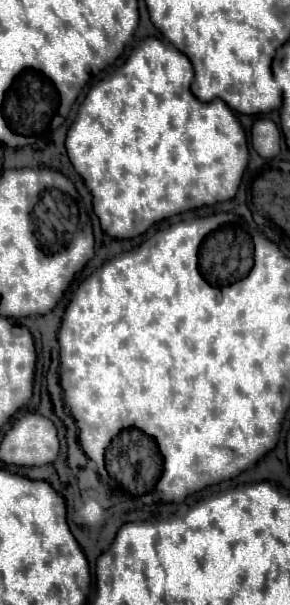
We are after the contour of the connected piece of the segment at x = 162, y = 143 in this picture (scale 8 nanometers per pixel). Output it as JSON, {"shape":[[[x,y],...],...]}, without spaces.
{"shape":[[[145,39],[133,53],[131,57],[125,61],[123,67],[119,67],[109,79],[103,79],[99,81],[85,97],[85,101],[81,103],[79,111],[77,111],[77,117],[71,125],[71,129],[67,131],[67,141],[65,141],[65,147],[67,147],[67,155],[69,155],[69,161],[73,165],[73,169],[81,175],[81,179],[85,181],[87,189],[91,191],[91,197],[93,197],[93,211],[95,215],[99,217],[99,223],[101,223],[101,229],[107,231],[111,237],[117,237],[117,239],[131,239],[131,237],[137,237],[141,233],[145,233],[151,225],[163,221],[163,219],[169,219],[173,215],[179,215],[179,213],[185,213],[189,209],[199,209],[199,207],[207,207],[207,205],[215,205],[215,203],[221,203],[221,201],[227,201],[227,199],[233,199],[235,193],[237,193],[237,187],[241,183],[241,177],[243,177],[243,171],[247,167],[247,159],[249,159],[249,151],[247,151],[247,137],[237,121],[237,117],[233,115],[233,111],[221,101],[221,99],[215,99],[211,103],[201,103],[193,97],[189,85],[193,81],[193,67],[189,63],[189,59],[179,53],[173,45],[165,45],[163,41],[159,39]]]}

